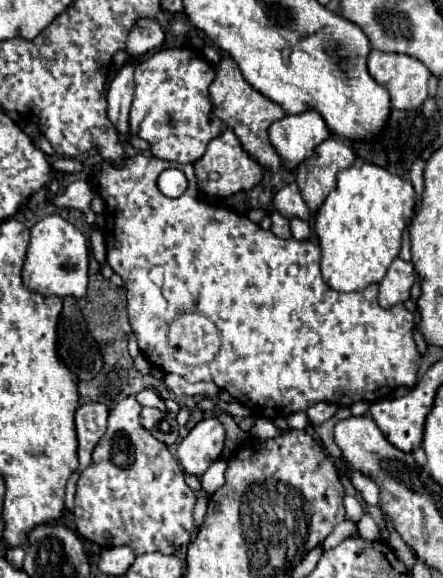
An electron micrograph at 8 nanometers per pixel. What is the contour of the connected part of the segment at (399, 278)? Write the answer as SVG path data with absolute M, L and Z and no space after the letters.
M395 258L389 266L385 278L379 284L379 306L391 308L395 304L401 304L409 300L409 292L417 280L415 268L411 262L405 262L401 258Z

